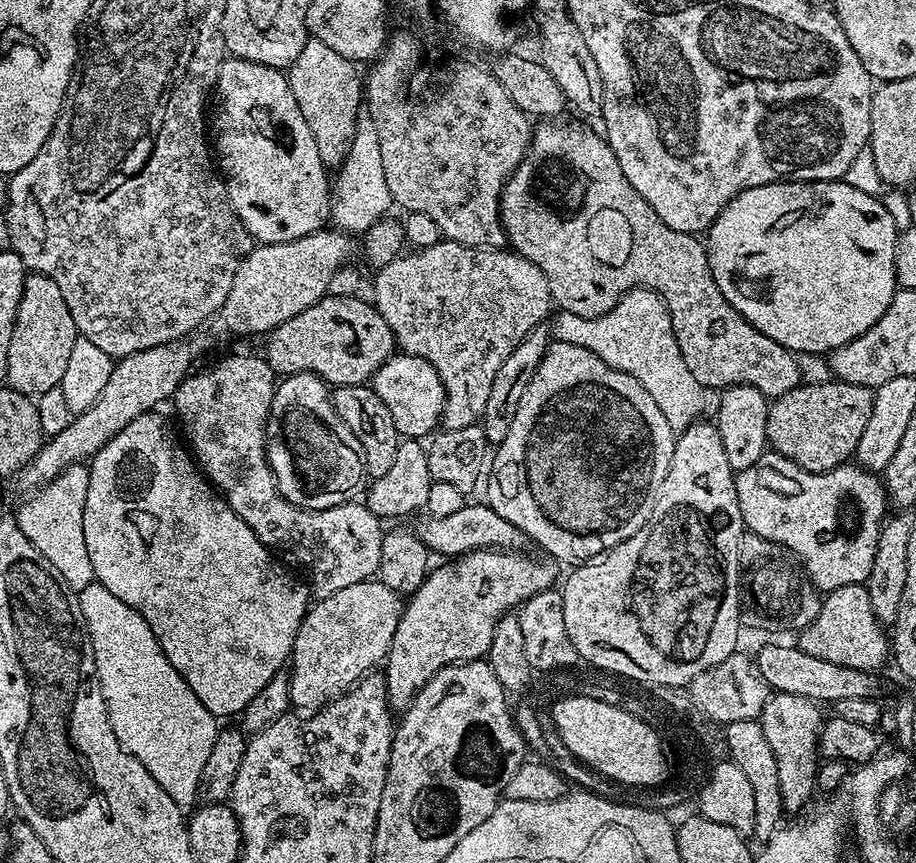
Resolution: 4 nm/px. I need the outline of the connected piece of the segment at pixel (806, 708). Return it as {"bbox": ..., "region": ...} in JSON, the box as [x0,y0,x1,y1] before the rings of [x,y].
{"bbox":[759,692,821,813],"region":[[[778,692],[769,695],[766,706],[759,714],[760,729],[778,762],[778,782],[782,786],[785,813],[803,813],[812,791],[818,788],[818,749],[820,747],[821,705],[798,694]]]}

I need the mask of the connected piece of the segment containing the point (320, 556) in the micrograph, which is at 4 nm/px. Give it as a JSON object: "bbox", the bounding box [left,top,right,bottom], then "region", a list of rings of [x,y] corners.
{"bbox":[174,354,385,600],"region":[[[260,354],[228,356],[205,372],[193,371],[176,388],[174,405],[180,415],[179,427],[182,432],[184,427],[186,440],[188,435],[187,443],[200,471],[232,507],[234,514],[238,514],[238,518],[242,518],[242,522],[254,530],[256,537],[269,550],[285,552],[286,555],[293,556],[302,567],[309,568],[307,579],[310,581],[311,595],[316,600],[330,598],[330,594],[338,594],[338,590],[346,590],[346,586],[354,586],[354,582],[371,580],[379,573],[385,529],[380,517],[372,513],[364,502],[339,504],[326,510],[306,510],[280,499],[276,479],[264,449],[264,435],[268,429],[268,415],[277,383],[277,373],[272,371],[268,361]]]}

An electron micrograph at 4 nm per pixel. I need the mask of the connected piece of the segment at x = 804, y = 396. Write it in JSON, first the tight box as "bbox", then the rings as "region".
{"bbox":[766,378,876,472],"region":[[[835,378],[827,379],[821,384],[802,382],[794,390],[775,397],[768,406],[766,434],[771,451],[790,458],[790,462],[802,466],[802,470],[829,472],[839,464],[849,463],[855,457],[862,430],[866,430],[866,422],[870,422],[870,414],[874,410],[876,394],[873,389],[861,384],[847,384],[844,380]]]}

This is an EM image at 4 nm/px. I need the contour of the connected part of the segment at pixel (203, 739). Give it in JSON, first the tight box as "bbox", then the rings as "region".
{"bbox":[78,582,218,810],"region":[[[95,582],[83,588],[78,595],[82,618],[88,624],[88,637],[94,650],[96,673],[102,686],[108,721],[118,742],[128,753],[136,756],[146,770],[150,770],[150,778],[154,778],[154,782],[158,782],[158,786],[174,798],[181,810],[191,809],[197,803],[198,778],[206,767],[210,746],[214,746],[218,731],[217,717],[212,716],[202,702],[198,702],[194,690],[190,690],[182,674],[170,666],[170,658],[166,658],[162,646],[154,638],[154,630],[150,630],[146,618],[142,618],[138,610],[126,606],[122,598],[114,598],[106,586]]]}

